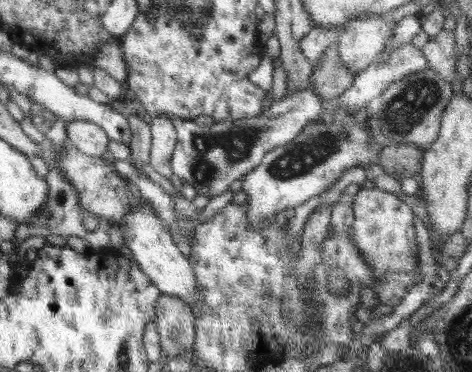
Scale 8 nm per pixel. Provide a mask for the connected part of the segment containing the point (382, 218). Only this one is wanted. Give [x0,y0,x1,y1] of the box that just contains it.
[352,187,418,281]

